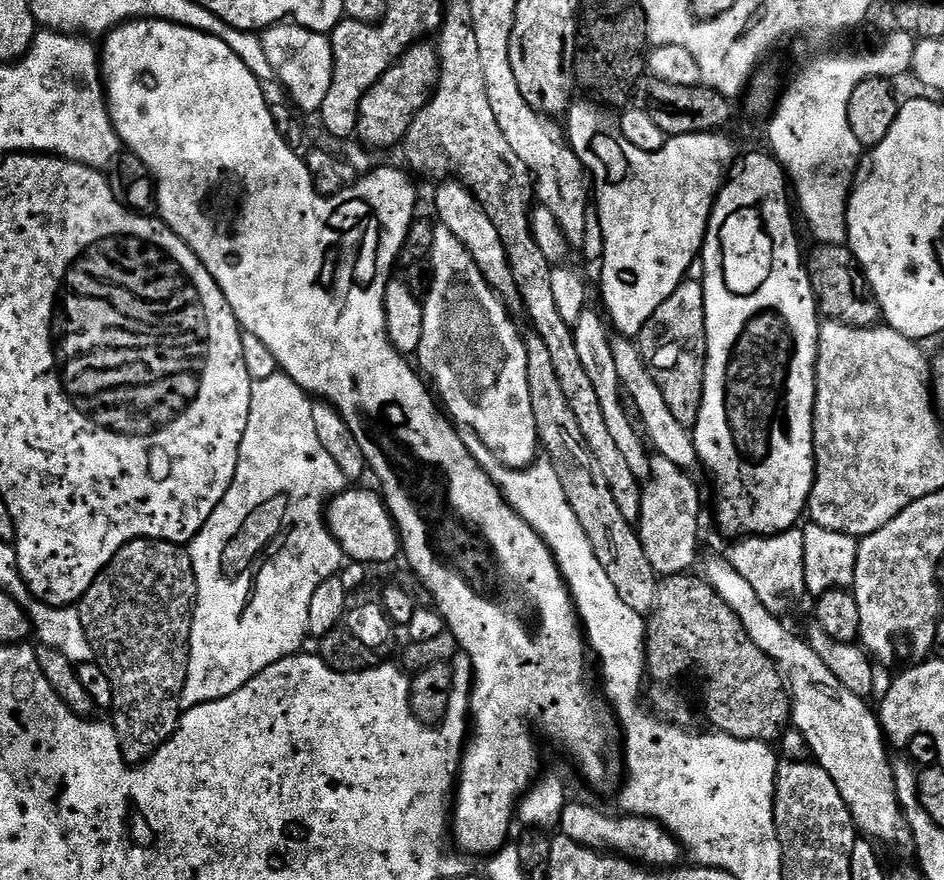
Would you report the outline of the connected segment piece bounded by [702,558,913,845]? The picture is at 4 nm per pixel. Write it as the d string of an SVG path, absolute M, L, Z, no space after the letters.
M727 558L712 560L702 569L708 584L738 614L744 629L756 646L776 664L776 669L786 681L792 702L791 723L802 734L811 759L834 778L842 802L850 810L857 829L865 837L884 844L913 843L908 819L900 811L900 796L896 793L896 779L892 773L893 761L888 760L889 745L882 720L868 709L869 701L846 690L833 671L814 654L803 635L795 636L777 613L771 612L754 594L754 586L730 566Z

